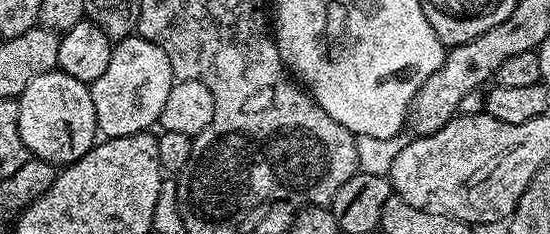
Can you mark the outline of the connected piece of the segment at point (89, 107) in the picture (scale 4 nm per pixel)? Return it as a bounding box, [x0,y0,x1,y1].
[18,69,97,165]

